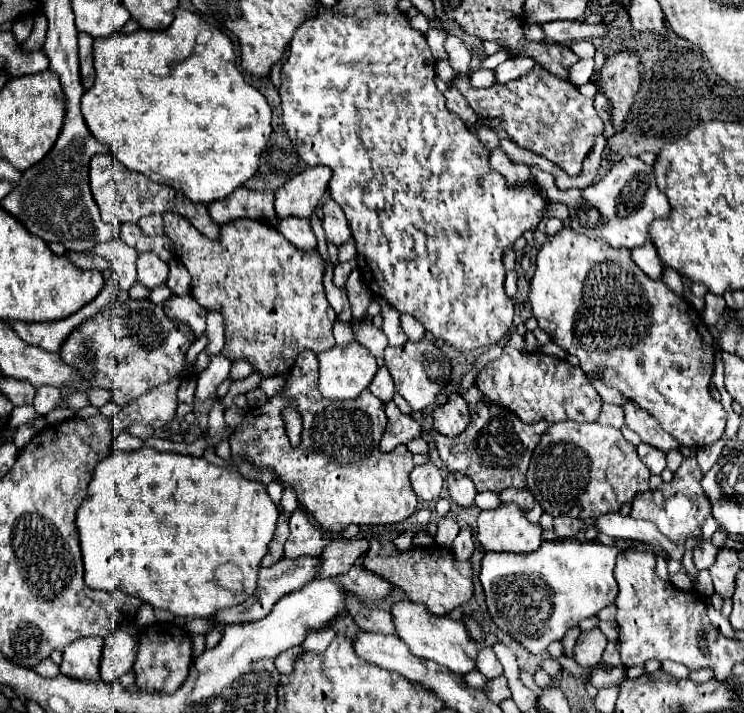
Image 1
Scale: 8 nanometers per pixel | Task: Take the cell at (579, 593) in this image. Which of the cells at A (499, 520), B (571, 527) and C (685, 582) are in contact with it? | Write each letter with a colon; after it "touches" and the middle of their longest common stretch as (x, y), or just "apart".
A: touches (517, 553)
B: touches (566, 537)
C: apart

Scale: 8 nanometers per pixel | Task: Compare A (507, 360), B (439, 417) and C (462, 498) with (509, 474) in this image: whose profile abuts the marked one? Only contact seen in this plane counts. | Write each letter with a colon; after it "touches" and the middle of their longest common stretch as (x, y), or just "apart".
A: touches (508, 409)
B: touches (464, 429)
C: touches (466, 476)

